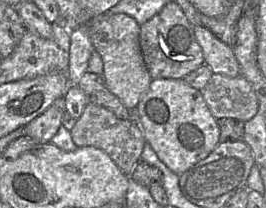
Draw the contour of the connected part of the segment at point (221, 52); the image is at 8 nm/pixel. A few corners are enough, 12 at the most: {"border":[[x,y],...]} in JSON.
{"border":[[203,26],[194,33],[213,73],[240,75],[232,46]]}

